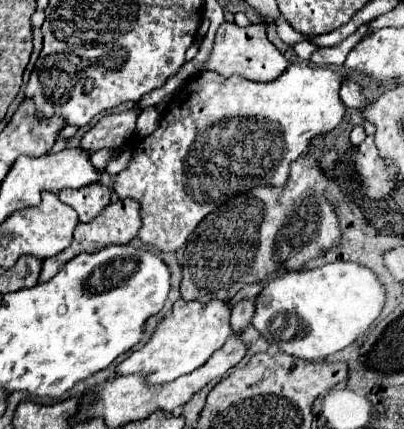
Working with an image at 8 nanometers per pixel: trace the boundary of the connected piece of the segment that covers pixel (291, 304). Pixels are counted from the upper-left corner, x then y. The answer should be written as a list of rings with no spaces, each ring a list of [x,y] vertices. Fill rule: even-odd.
[[[336,261],[310,271],[284,271],[268,279],[256,297],[252,325],[284,353],[320,361],[358,339],[380,315],[384,301],[384,287],[368,267]]]

